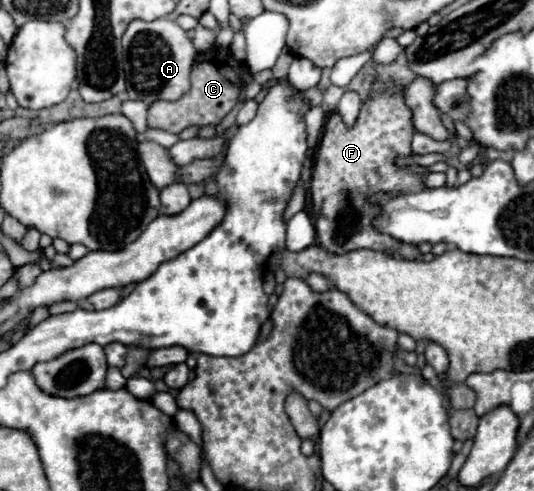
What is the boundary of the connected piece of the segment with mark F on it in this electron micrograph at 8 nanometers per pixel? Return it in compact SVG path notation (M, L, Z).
M380 81L372 85L372 93L362 103L352 127L342 121L340 113L330 115L314 153L310 185L312 211L318 211L314 223L318 243L362 243L362 249L382 251L402 259L422 259L416 245L396 241L372 227L372 221L380 215L380 207L372 201L376 193L420 193L426 189L426 173L396 165L396 157L412 155L412 135L412 111L404 103L404 89L390 93Z

